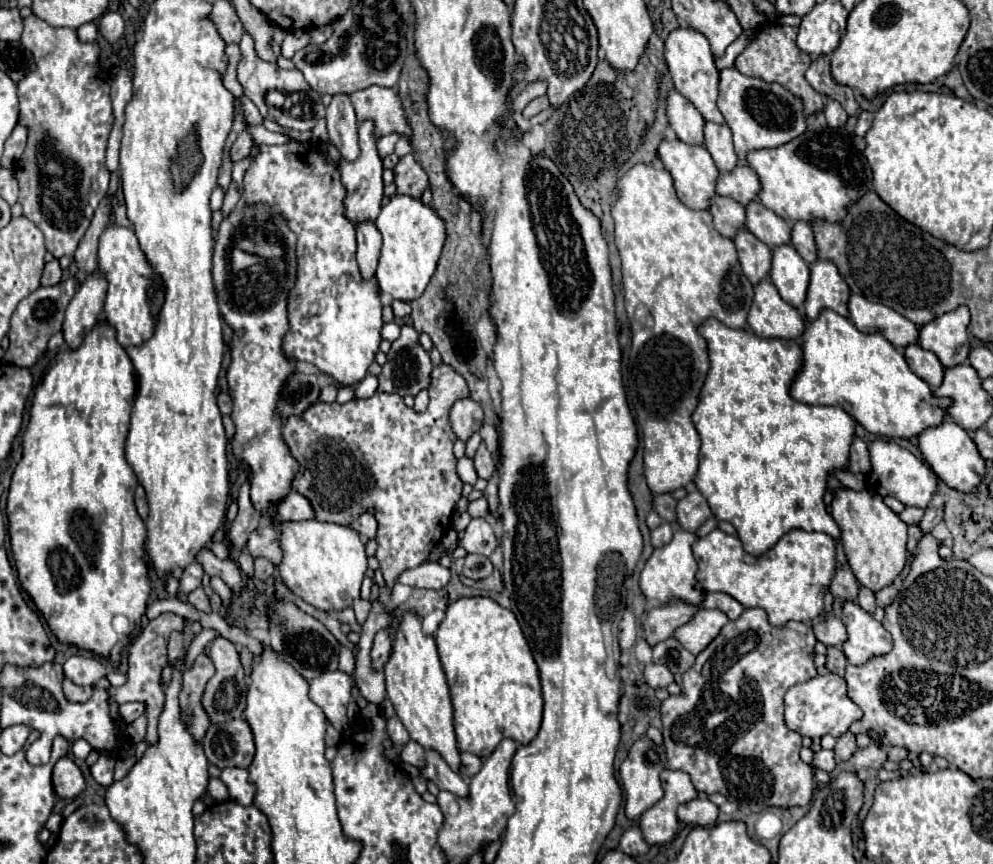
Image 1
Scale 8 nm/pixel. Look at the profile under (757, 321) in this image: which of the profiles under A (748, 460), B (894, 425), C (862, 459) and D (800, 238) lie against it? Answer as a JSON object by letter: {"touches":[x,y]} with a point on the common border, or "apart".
{"A":{"touches":[771,337]},"B":{"touches":[803,330]},"C":"apart","D":"apart"}

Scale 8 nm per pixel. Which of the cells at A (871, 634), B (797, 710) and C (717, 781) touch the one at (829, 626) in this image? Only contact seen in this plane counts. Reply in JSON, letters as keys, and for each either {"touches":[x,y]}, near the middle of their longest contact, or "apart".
{"A":{"touches":[845,629]},"B":"apart","C":{"touches":[814,633]}}

